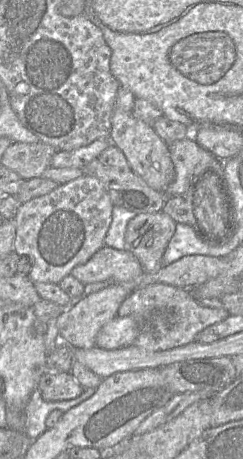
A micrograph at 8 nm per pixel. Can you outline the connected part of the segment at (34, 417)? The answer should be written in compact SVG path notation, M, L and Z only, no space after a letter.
M36 388L30 395L29 401L24 409L26 424L24 433L32 441L38 438L46 429L45 421L53 410L60 410L63 413L79 405L90 398L96 389L86 388L77 398L58 402L48 402L42 398L41 392Z

